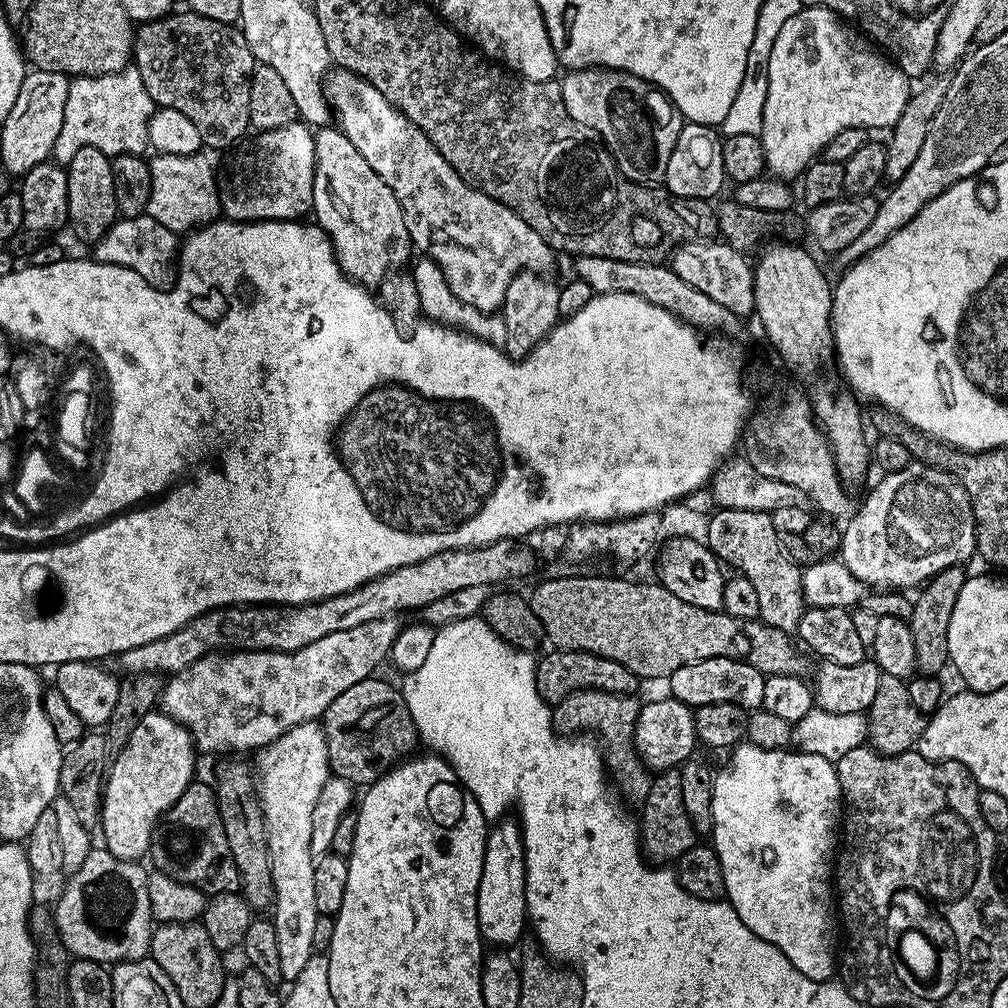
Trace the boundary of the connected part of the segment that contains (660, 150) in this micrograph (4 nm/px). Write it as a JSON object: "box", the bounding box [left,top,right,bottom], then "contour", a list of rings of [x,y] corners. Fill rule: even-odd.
{"box":[559,68,686,185],"contour":[[[578,68],[569,71],[567,75],[565,80],[559,81],[562,102],[566,102],[566,114],[570,114],[570,118],[574,118],[574,122],[578,122],[581,128],[599,137],[626,179],[634,184],[659,185],[666,174],[666,162],[670,162],[674,142],[678,142],[678,134],[686,123],[668,95],[642,78],[617,68]]]}

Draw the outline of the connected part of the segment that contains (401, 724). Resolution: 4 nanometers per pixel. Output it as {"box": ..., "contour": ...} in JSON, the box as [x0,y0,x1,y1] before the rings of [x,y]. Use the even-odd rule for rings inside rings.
{"box":[322,679,418,786],"contour":[[[376,679],[354,682],[350,690],[342,690],[322,717],[331,775],[354,786],[372,784],[389,768],[401,763],[418,744],[416,723],[410,718],[403,691],[397,685],[395,688]]]}

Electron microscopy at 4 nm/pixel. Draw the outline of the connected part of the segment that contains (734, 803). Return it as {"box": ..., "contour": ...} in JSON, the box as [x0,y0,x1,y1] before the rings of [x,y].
{"box":[710,742,842,982],"contour":[[[744,742],[731,753],[728,765],[721,772],[717,771],[713,775],[714,798],[712,799],[712,831],[710,833],[710,843],[718,854],[718,862],[722,862],[722,874],[724,875],[724,896],[733,910],[766,942],[778,946],[786,958],[806,978],[828,982],[832,976],[838,972],[838,948],[836,952],[836,930],[838,934],[838,916],[834,911],[834,853],[838,848],[838,829],[842,824],[842,797],[840,794],[840,783],[836,773],[835,763],[826,758],[804,753],[797,750],[762,750],[758,746]]]}

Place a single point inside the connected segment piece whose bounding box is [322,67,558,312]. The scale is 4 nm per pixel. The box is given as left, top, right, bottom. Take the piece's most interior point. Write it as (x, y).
(480, 245)

